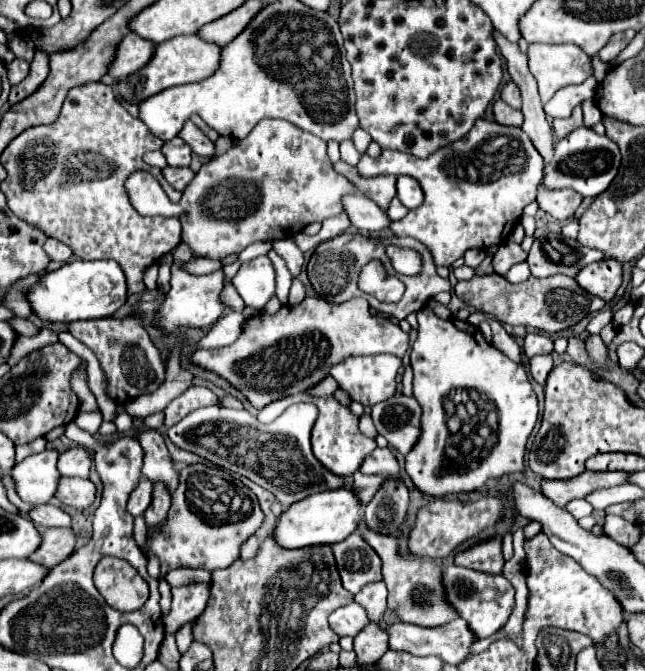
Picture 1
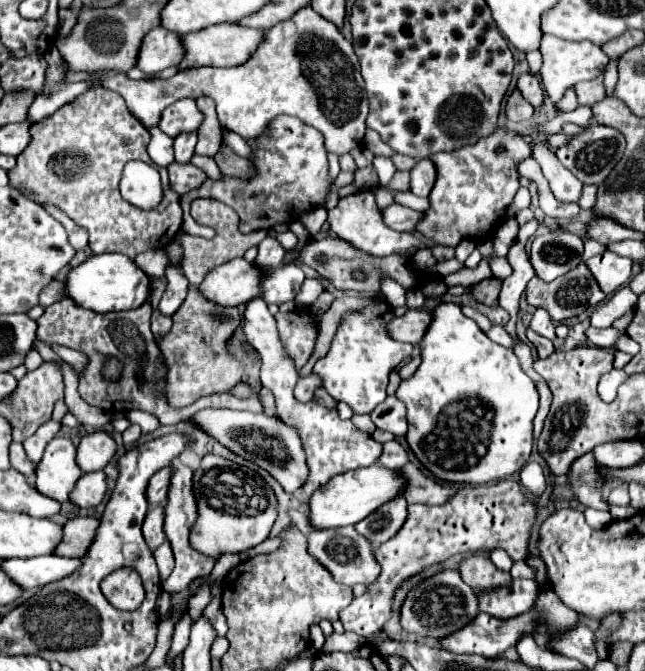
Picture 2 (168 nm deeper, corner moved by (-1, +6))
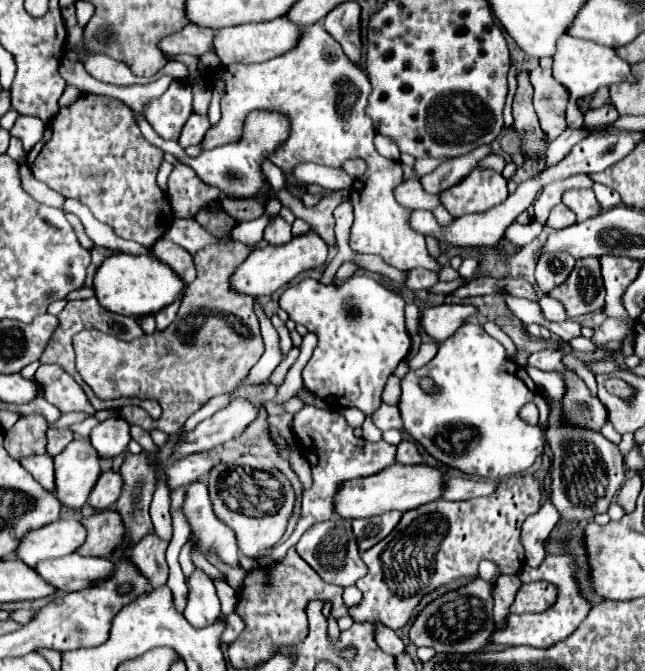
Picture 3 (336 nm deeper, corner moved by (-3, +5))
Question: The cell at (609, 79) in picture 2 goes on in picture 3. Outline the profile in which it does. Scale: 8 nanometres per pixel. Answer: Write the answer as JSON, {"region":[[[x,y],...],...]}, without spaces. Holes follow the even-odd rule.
{"region":[[[604,105],[602,109],[586,111],[584,113],[584,127],[590,127],[590,129],[606,129],[616,119],[618,119],[618,111],[614,109],[614,105]]]}

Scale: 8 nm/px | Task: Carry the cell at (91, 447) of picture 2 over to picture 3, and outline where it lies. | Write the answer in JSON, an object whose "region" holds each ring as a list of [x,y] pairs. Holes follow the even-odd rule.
{"region":[[[110,417],[92,429],[90,441],[100,451],[100,457],[116,457],[130,443],[130,423],[122,417]]]}

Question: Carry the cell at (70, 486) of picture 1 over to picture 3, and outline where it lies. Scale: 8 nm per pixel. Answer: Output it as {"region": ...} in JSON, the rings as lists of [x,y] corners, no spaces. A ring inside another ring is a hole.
{"region":[[[104,471],[96,483],[96,487],[92,489],[92,495],[88,497],[88,503],[94,509],[108,509],[110,505],[114,505],[122,493],[122,475],[118,471]]]}

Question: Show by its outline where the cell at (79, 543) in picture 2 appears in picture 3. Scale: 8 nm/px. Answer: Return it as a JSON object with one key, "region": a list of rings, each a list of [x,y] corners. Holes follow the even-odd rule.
{"region":[[[106,509],[82,521],[84,521],[84,527],[88,527],[88,539],[84,541],[84,545],[78,547],[76,553],[80,555],[110,557],[114,549],[118,549],[120,543],[124,541],[126,527],[118,511]]]}

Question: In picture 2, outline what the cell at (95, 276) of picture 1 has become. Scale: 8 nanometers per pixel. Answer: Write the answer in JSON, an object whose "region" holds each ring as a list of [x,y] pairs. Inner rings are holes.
{"region":[[[94,254],[86,262],[70,268],[62,298],[70,298],[76,306],[86,310],[108,314],[114,310],[132,310],[146,302],[150,294],[150,280],[148,276],[124,254]]]}

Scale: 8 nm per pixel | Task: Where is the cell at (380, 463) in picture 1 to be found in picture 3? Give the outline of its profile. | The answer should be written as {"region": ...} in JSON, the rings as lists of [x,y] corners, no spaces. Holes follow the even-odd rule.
{"region":[[[402,439],[402,441],[398,443],[396,461],[398,461],[398,463],[420,463],[420,461],[422,461],[422,455],[418,453],[416,443],[414,443],[414,441],[408,441],[408,439]]]}

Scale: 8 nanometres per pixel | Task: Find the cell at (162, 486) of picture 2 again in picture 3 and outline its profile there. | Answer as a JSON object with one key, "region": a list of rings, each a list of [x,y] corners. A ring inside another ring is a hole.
{"region":[[[210,451],[210,457],[206,457],[204,453],[192,453],[186,455],[184,459],[178,459],[172,467],[166,469],[168,473],[168,487],[176,487],[176,483],[192,483],[196,479],[202,479],[204,475],[210,473],[210,469],[214,465],[218,465],[220,453],[218,451]]]}

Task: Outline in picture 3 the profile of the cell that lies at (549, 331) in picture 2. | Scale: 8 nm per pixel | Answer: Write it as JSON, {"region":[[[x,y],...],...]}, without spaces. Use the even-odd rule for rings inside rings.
{"region":[[[544,295],[540,299],[540,307],[542,307],[542,313],[546,315],[548,321],[566,321],[568,319],[564,305],[558,299],[552,299],[550,295]]]}

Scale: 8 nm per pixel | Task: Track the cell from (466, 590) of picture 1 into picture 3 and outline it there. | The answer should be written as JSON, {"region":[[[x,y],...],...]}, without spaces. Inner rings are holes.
{"region":[[[548,581],[526,583],[518,589],[510,613],[542,613],[556,603],[558,589]]]}

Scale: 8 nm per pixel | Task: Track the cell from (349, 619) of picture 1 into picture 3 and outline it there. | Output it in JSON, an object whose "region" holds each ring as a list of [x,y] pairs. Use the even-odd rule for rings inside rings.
{"region":[[[514,475],[500,481],[500,487],[496,493],[488,497],[476,497],[468,501],[432,501],[428,505],[410,509],[402,515],[400,523],[392,531],[392,535],[384,537],[382,543],[374,545],[362,555],[362,561],[368,567],[368,575],[356,581],[356,587],[362,591],[360,605],[350,609],[350,615],[354,621],[382,621],[386,627],[400,629],[404,627],[412,611],[420,605],[422,597],[432,593],[434,589],[456,581],[456,579],[476,579],[478,577],[478,563],[482,559],[494,559],[494,563],[500,569],[500,575],[518,575],[524,567],[524,547],[520,543],[520,527],[524,519],[540,509],[542,489],[536,477],[532,475]],[[382,567],[396,567],[396,589],[392,589],[390,583],[384,583],[384,571]]]}

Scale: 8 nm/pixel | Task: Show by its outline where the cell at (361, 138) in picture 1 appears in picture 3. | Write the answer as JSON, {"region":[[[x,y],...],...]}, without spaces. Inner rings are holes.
{"region":[[[376,135],[376,139],[374,139],[374,145],[376,145],[376,149],[380,151],[380,155],[384,155],[384,157],[390,157],[390,159],[400,159],[400,151],[398,151],[398,147],[396,147],[396,143],[390,139],[390,137],[386,137],[386,135]]]}

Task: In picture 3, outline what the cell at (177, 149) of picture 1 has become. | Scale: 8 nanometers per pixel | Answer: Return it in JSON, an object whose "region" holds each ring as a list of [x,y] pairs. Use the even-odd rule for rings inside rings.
{"region":[[[192,113],[190,119],[186,121],[182,133],[180,133],[180,147],[190,147],[190,145],[198,145],[202,139],[204,139],[204,133],[210,129],[210,121],[206,115],[198,115],[198,113]]]}

